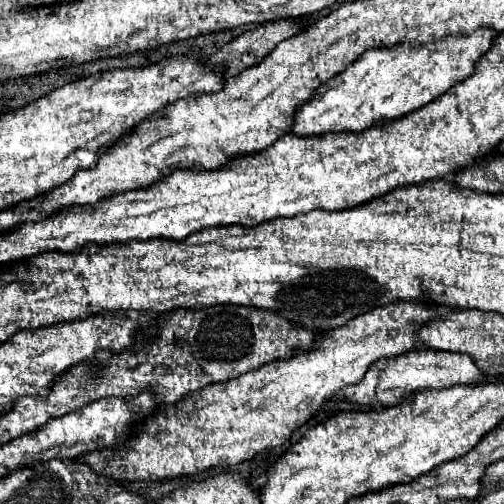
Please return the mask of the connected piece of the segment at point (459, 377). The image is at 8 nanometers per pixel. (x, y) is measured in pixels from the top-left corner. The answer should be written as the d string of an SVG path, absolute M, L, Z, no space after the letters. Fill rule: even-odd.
M422 347L422 349L410 351L406 355L400 355L396 359L376 361L368 369L366 377L360 383L348 387L344 393L346 393L348 401L352 401L352 403L390 407L390 405L398 405L402 399L410 399L420 389L448 389L454 385L478 385L478 383L486 383L486 381L492 381L492 379L476 367L476 363L470 355Z

